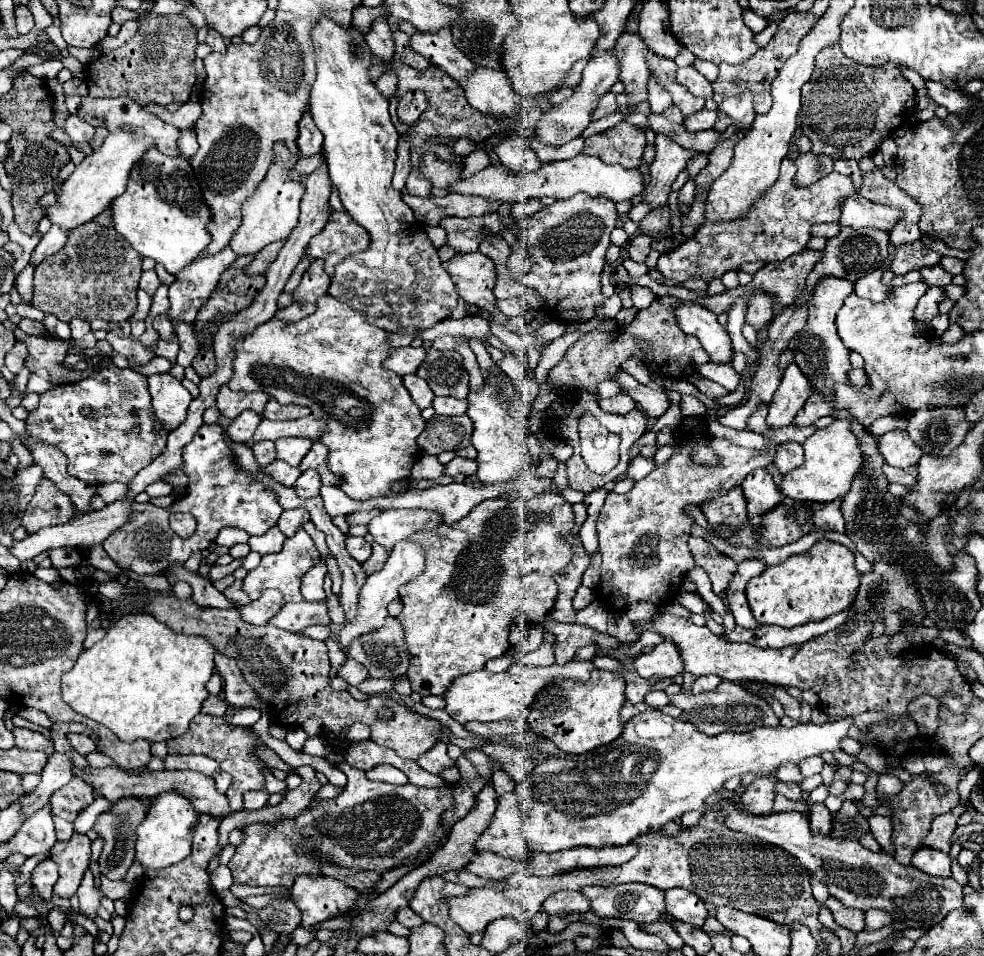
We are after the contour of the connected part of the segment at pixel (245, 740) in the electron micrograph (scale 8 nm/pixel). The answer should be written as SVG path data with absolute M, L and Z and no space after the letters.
M198 714L188 732L184 736L172 738L166 742L168 744L168 754L204 754L220 764L224 772L232 776L232 784L228 788L228 802L232 812L242 810L242 794L248 790L260 790L264 788L264 770L268 768L258 756L254 756L250 750L256 750L254 736L248 734L242 726L230 726L226 724L224 718L214 718L206 714Z

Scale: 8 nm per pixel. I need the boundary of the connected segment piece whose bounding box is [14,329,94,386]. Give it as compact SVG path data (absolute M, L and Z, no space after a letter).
M15 329L16 339L22 339L28 346L28 358L26 358L26 368L36 372L38 368L46 368L50 372L50 382L54 386L58 384L70 384L82 378L88 378L94 372L92 360L86 360L86 370L68 370L64 366L64 358L72 350L72 340L62 340L54 336L27 336L21 329Z

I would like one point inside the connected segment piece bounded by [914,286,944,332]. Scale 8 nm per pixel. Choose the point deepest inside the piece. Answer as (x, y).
(927, 308)

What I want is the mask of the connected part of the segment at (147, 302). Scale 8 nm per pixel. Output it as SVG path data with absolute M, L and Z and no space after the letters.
M137 290L137 309L134 313L134 320L144 320L148 316L148 310L150 310L152 298L144 292L144 290Z

